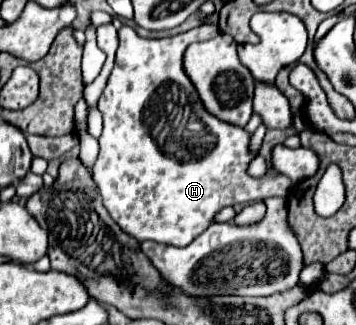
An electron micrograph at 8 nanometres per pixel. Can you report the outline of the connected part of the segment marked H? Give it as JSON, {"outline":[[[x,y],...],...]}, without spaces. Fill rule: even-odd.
{"outline":[[[200,24],[200,26],[196,26],[196,28],[192,28],[192,30],[184,32],[184,34],[168,36],[168,38],[140,38],[140,36],[138,36],[132,28],[128,28],[128,26],[122,26],[122,30],[118,32],[118,36],[120,36],[120,48],[118,48],[118,54],[116,54],[116,66],[114,66],[114,70],[112,70],[112,74],[110,74],[110,78],[108,78],[108,84],[106,84],[106,88],[104,88],[100,100],[98,100],[98,108],[100,108],[102,116],[104,116],[104,130],[102,130],[102,136],[98,138],[98,142],[100,142],[98,164],[94,164],[92,170],[94,170],[94,182],[98,184],[98,190],[100,190],[102,198],[104,198],[104,206],[106,206],[106,210],[110,212],[110,216],[114,218],[114,222],[118,222],[118,226],[120,226],[124,232],[132,234],[132,236],[138,238],[140,242],[142,242],[142,240],[154,240],[154,242],[162,242],[162,244],[170,244],[170,246],[188,246],[196,236],[202,234],[202,230],[206,230],[206,228],[214,222],[214,216],[216,216],[222,208],[234,206],[234,204],[242,204],[242,202],[266,200],[266,198],[270,198],[270,196],[288,196],[288,194],[290,194],[292,180],[290,180],[288,176],[284,176],[284,174],[266,172],[262,178],[252,178],[252,176],[248,174],[248,164],[258,156],[258,154],[254,154],[254,152],[250,150],[250,136],[252,136],[252,134],[246,132],[246,130],[240,128],[240,126],[222,122],[222,120],[218,120],[216,116],[212,116],[212,114],[204,108],[204,104],[202,104],[202,100],[200,100],[200,96],[198,96],[194,84],[190,82],[188,74],[184,72],[184,52],[186,52],[186,48],[188,48],[190,44],[194,44],[194,42],[210,40],[210,38],[218,36],[218,32],[220,32],[218,26],[210,26],[210,24]],[[186,154],[204,154],[204,156],[190,160]]]}

